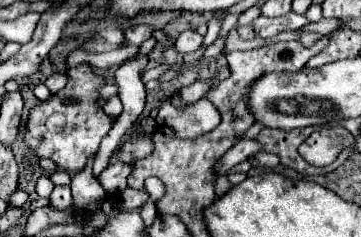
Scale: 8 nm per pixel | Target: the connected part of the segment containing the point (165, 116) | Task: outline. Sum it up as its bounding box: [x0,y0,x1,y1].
[157,95,221,139]

